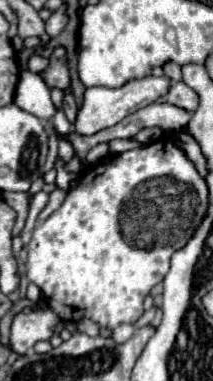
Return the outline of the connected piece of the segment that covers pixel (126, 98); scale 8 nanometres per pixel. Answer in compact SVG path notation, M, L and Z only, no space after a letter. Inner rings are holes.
M147 76L147 78L141 78L141 80L131 80L121 88L87 88L83 104L77 110L77 116L75 116L75 122L73 122L73 132L79 134L79 136L93 136L103 128L115 126L127 114L159 100L161 96L165 96L167 90L169 90L169 84L171 84L171 80L167 76L161 76L161 78Z

